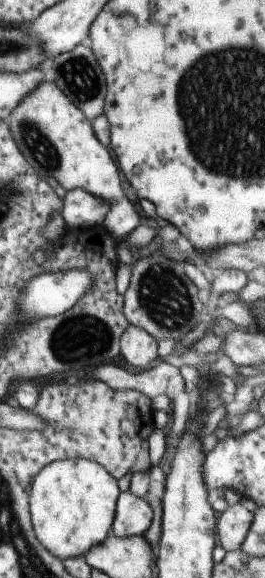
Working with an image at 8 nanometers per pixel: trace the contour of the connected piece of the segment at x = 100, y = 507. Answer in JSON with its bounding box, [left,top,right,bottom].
[29,457,119,562]

